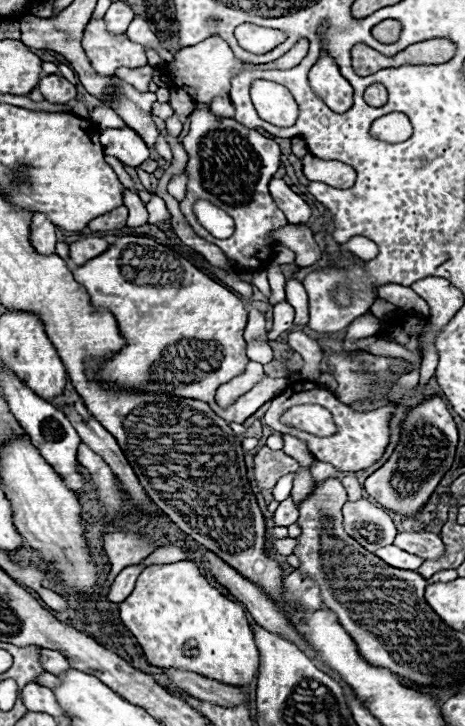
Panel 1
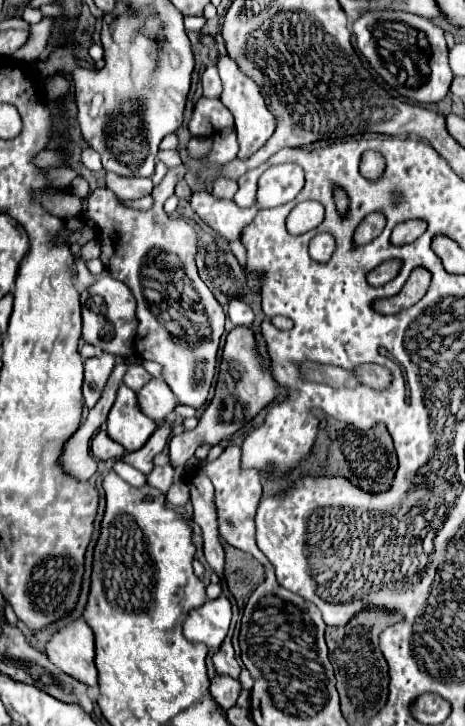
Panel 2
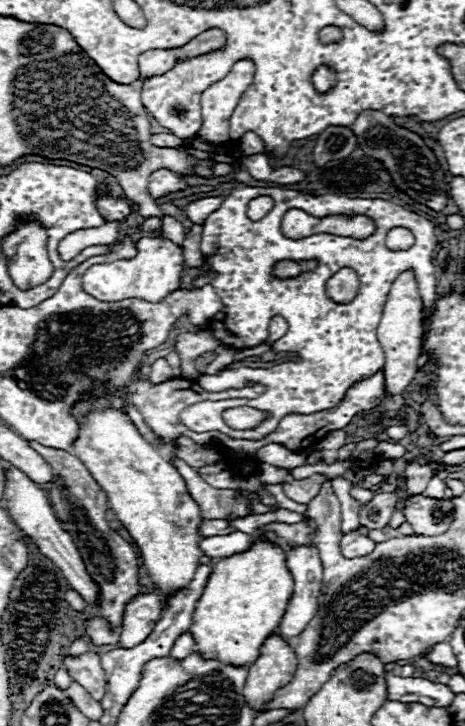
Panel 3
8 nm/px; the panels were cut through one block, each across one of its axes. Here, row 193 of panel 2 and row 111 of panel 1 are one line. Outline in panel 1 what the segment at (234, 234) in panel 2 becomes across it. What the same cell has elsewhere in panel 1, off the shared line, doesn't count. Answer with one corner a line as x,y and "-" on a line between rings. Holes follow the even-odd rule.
204,108
192,112
190,132
188,132
188,136
184,138
182,144
184,144
184,150
188,152
188,158
190,158
188,166
186,166
188,192
186,192
186,198
180,202
180,210
182,210
184,218
186,218
186,222
192,226
192,230
200,238
220,246
222,252
226,254
226,258
240,272
254,272
256,266
260,266
260,252
272,252
274,250
274,242
270,240
270,232
274,232
278,228
284,228
288,224
286,216
276,208
276,204
274,204
274,200
272,200
272,196
268,192
268,182
272,180
274,172
280,166
280,148
278,148
278,144
272,138
266,138
256,130
244,128
236,120
224,120
224,138
222,138
222,120
210,120
210,110
204,110
-
196,200
208,200
214,206
226,210
236,222
236,232
228,240
216,240
208,230
204,230
198,224
198,220
194,216
194,210
192,210

